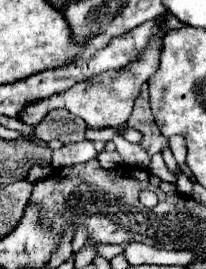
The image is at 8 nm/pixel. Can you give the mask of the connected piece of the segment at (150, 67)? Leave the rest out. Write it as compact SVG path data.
M152 36L152 40L148 42L148 48L144 50L146 56L140 56L138 60L134 60L132 64L120 68L120 70L112 70L112 72L102 72L100 76L92 76L92 80L84 80L76 86L72 86L66 92L60 92L56 96L44 98L44 100L36 100L32 104L28 104L24 110L20 110L18 120L22 120L24 124L38 124L50 110L56 108L64 108L68 112L72 112L74 116L80 116L90 128L120 128L126 124L132 108L134 108L134 100L140 94L140 86L148 80L148 76L152 76L160 64L160 36Z

